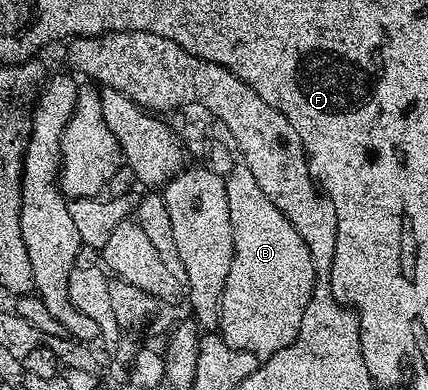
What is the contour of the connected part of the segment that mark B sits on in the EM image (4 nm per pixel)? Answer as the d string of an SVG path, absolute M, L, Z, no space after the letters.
M235 166L235 174L231 174L231 219L233 219L232 234L236 243L236 257L234 266L229 270L226 286L221 298L221 308L224 313L224 329L227 339L233 345L244 343L244 329L252 329L258 335L272 337L272 349L275 352L285 348L296 338L300 330L301 318L315 288L315 265L311 263L309 248L305 240L297 232L293 224L289 224L287 217L261 192L253 174L247 174L243 166Z

